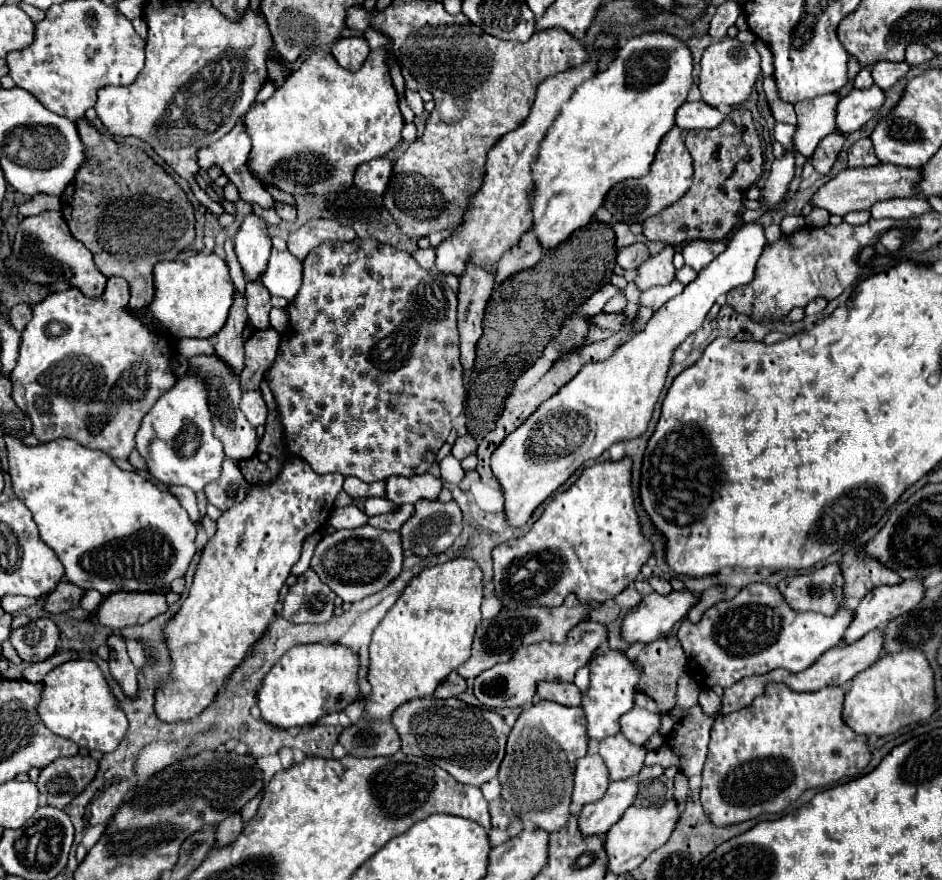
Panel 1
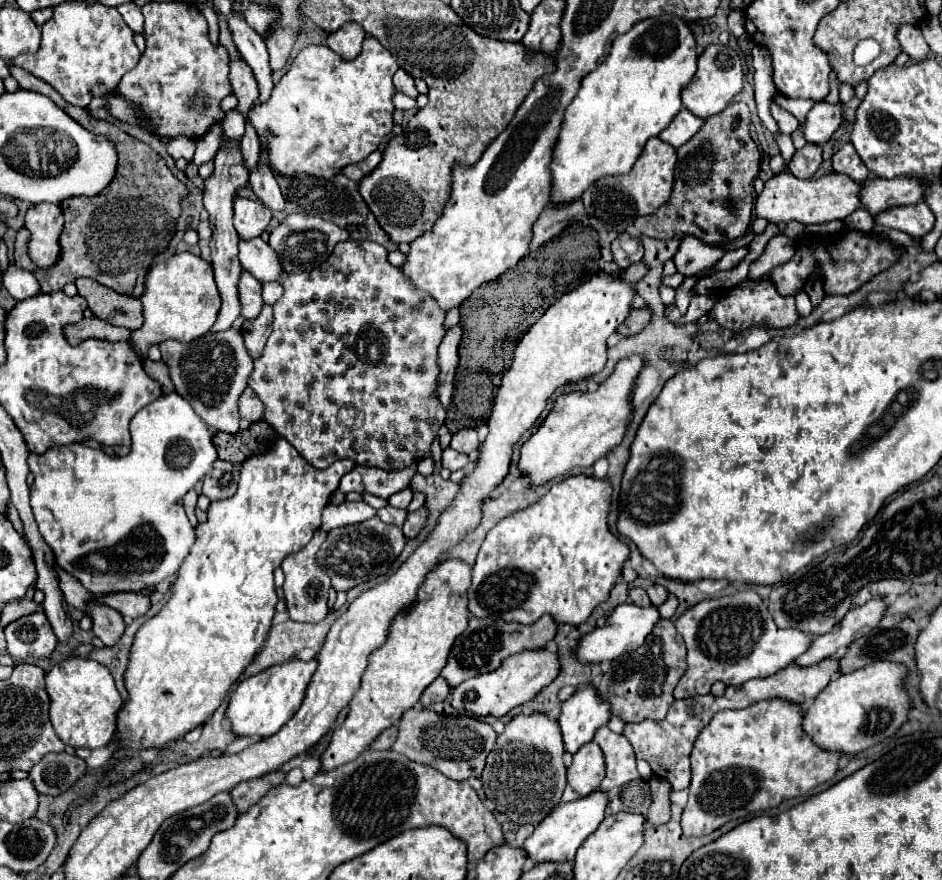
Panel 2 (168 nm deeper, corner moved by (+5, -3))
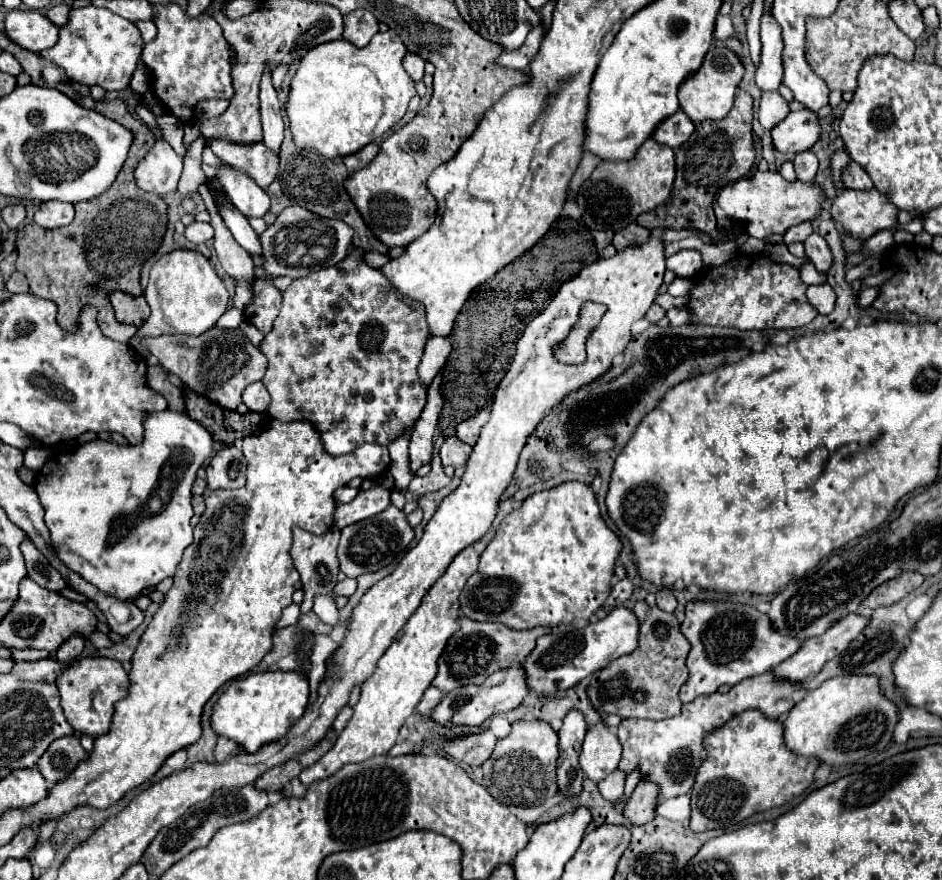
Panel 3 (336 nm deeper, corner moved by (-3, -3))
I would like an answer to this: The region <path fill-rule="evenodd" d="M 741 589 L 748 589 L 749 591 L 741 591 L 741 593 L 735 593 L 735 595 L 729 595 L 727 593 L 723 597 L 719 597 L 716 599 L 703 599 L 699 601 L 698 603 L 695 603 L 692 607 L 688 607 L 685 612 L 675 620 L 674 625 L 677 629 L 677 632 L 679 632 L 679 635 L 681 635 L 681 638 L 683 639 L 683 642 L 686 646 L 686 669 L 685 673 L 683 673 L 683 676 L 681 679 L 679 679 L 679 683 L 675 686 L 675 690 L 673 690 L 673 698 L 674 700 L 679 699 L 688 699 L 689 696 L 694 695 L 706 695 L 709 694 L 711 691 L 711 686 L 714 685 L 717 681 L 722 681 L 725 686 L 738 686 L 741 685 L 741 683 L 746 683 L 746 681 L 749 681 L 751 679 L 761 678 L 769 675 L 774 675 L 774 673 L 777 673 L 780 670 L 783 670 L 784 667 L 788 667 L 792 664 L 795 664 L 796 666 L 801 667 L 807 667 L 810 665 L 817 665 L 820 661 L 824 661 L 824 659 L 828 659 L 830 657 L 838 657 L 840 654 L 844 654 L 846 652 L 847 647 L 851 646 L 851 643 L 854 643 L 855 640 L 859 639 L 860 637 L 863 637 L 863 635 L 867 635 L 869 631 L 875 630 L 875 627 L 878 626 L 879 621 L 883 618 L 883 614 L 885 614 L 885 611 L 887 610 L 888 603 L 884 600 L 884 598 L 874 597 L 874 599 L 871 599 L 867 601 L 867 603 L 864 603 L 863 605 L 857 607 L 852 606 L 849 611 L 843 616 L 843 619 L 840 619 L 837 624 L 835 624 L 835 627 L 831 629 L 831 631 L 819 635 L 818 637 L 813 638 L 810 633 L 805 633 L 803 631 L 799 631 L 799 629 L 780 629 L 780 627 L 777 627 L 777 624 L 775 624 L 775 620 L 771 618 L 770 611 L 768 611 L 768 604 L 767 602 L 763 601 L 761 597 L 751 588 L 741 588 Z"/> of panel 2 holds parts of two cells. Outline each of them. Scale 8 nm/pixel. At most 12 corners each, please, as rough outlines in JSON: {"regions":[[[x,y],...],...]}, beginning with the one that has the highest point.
{"regions":[[[751,588],[703,599],[674,625],[674,700],[794,664],[810,633],[780,629]],[[887,601],[852,606],[815,637],[794,664],[807,667],[844,654],[875,630]]]}

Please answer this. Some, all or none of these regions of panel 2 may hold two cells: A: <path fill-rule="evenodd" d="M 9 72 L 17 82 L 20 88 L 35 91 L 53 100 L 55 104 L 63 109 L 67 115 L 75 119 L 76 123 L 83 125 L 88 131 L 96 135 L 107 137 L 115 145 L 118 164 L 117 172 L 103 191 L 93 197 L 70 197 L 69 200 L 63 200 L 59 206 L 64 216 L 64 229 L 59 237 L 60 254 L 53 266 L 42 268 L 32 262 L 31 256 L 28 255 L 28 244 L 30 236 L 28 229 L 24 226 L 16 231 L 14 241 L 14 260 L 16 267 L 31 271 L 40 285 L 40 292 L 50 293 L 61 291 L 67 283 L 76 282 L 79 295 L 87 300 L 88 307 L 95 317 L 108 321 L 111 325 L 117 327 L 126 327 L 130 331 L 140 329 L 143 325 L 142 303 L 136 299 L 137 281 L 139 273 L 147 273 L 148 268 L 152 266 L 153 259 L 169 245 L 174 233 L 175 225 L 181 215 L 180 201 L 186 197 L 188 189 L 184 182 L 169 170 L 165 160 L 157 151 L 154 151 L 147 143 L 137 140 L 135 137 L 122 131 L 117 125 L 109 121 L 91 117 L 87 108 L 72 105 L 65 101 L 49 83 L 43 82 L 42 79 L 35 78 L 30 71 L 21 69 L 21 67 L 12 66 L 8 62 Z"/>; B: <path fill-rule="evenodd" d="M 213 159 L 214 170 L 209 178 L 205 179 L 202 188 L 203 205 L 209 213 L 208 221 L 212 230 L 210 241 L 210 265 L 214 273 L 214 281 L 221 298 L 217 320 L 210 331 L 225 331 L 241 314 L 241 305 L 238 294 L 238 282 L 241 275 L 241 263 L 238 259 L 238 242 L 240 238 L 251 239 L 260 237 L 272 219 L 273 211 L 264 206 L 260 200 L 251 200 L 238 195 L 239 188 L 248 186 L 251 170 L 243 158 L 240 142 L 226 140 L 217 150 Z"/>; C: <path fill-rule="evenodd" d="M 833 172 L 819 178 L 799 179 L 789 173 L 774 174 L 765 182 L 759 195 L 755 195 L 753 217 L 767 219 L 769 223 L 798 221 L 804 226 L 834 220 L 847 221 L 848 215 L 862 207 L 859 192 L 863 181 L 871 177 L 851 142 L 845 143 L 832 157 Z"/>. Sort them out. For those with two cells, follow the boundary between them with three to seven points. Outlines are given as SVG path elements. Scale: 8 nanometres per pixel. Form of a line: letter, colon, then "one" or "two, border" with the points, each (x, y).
A: two, border (76, 281), (79, 277), (93, 278), (111, 289), (134, 297)
B: two, border (237, 194), (232, 201), (232, 210), (233, 226), (239, 238)
C: two, border (833, 172), (844, 174), (861, 184)

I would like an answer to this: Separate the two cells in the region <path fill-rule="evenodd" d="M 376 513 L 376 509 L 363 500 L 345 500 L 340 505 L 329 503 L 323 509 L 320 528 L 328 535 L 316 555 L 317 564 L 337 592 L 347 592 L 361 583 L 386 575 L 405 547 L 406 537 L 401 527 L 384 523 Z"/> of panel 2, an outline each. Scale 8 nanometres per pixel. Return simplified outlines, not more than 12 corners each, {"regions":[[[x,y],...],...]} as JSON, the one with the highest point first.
{"regions":[[[329,503],[322,512],[321,529],[355,525],[376,517],[369,503]],[[371,517],[328,532],[316,555],[337,591],[386,575],[401,527]]]}

